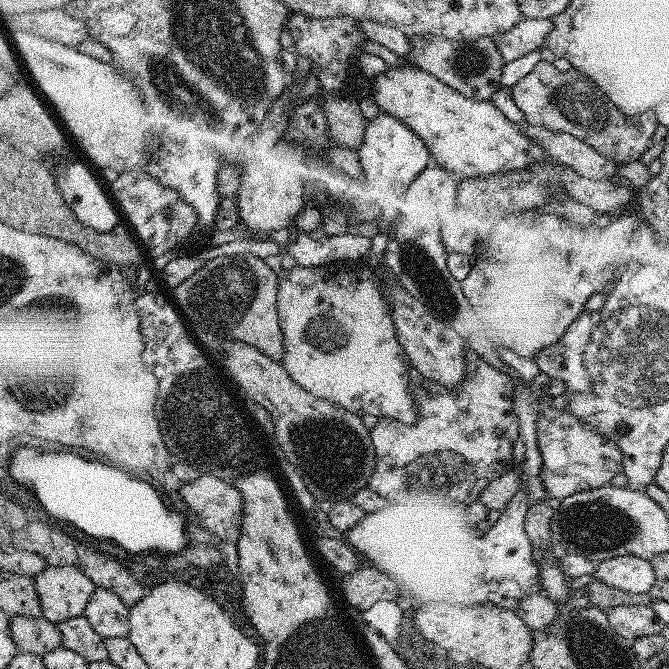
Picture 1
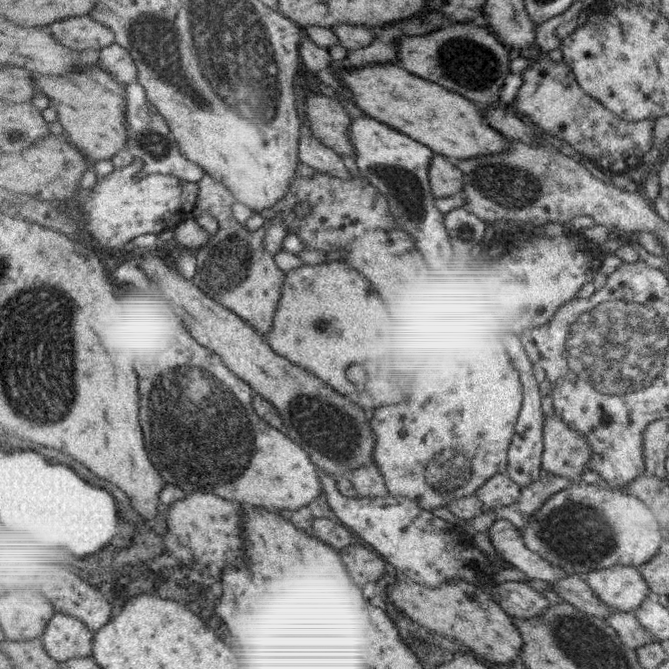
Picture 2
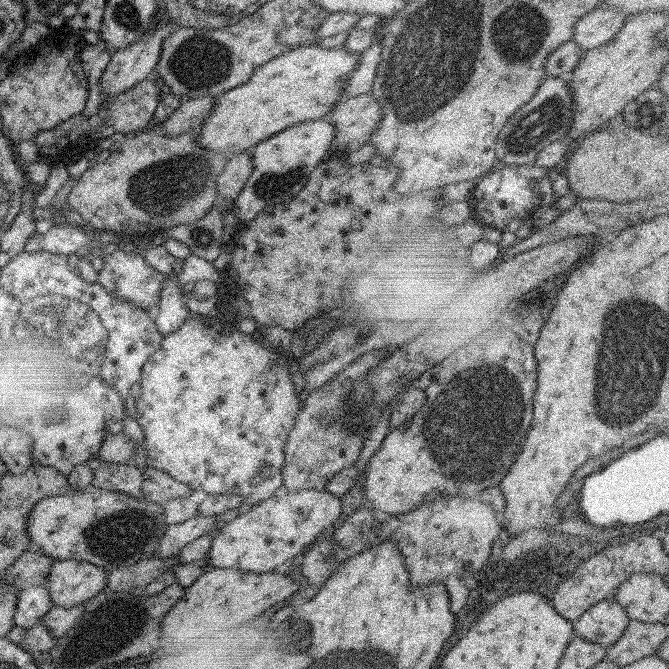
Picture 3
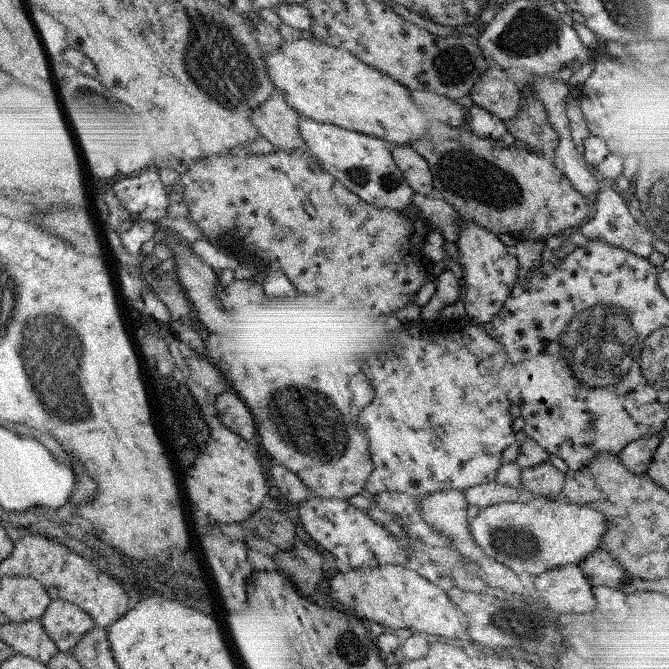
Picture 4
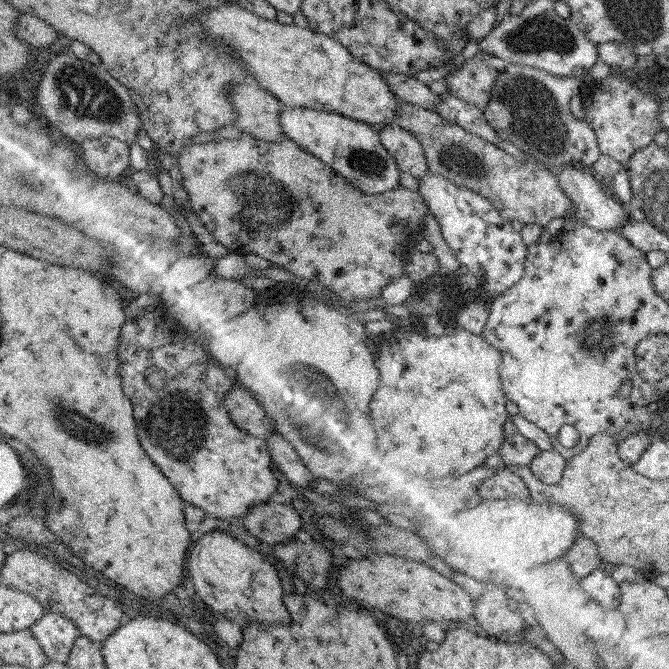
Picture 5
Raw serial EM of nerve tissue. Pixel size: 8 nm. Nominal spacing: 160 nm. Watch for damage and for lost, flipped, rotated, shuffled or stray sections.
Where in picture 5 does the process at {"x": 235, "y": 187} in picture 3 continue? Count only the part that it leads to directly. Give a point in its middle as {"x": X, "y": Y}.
{"x": 410, "y": 156}

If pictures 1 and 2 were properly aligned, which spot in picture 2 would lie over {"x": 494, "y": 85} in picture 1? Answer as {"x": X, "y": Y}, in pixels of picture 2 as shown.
{"x": 500, "y": 85}

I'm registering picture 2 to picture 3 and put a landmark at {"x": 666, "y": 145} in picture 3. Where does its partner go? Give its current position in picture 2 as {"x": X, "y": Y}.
{"x": 5, "y": 148}

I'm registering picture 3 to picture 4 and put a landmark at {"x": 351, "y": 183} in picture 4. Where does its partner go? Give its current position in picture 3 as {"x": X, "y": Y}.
{"x": 307, "y": 180}

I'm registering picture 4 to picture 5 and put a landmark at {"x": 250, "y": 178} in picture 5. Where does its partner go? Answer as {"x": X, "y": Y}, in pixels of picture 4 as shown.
{"x": 247, "y": 186}

